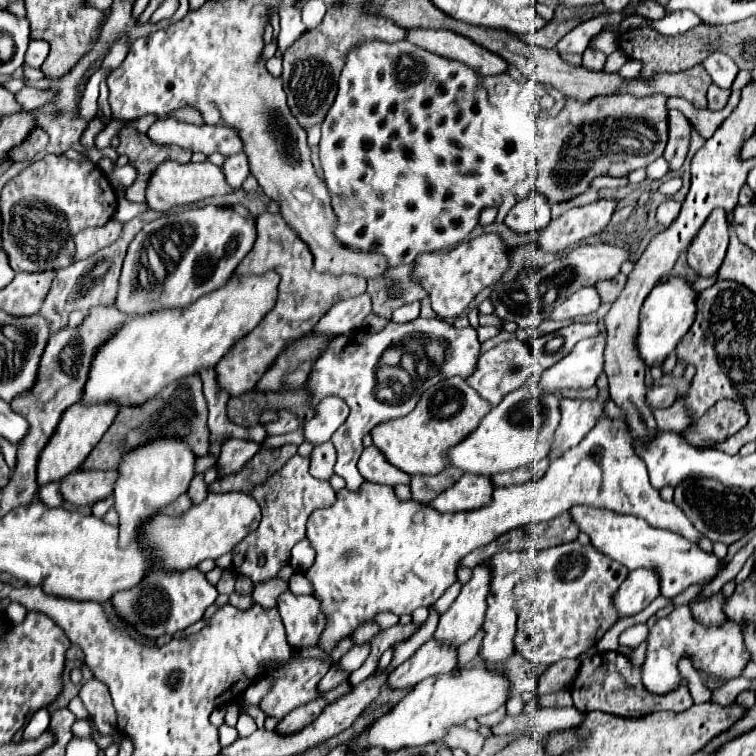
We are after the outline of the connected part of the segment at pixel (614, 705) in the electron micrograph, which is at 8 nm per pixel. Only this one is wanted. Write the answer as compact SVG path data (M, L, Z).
M608 651L608 653L596 653L592 657L594 661L584 661L580 663L578 677L574 679L570 693L574 699L574 707L584 713L584 711L604 711L608 715L624 717L624 719L638 719L642 715L650 715L656 711L672 711L672 713L682 713L692 705L692 697L688 693L688 687L680 687L680 691L672 691L672 695L648 695L644 687L640 687L640 667L632 669L630 661L626 655Z

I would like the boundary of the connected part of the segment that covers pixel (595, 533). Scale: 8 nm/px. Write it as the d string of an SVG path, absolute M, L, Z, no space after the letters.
M588 505L572 507L570 515L580 527L580 531L584 531L590 537L590 543L610 559L622 563L630 571L638 567L654 567L660 573L660 581L662 581L660 591L668 599L676 597L678 593L682 593L686 587L694 583L706 583L720 569L720 561L716 555L708 555L700 551L698 545L692 545L686 539L680 539L680 535L672 535L672 531L660 531L648 525L640 517L620 515L608 509L604 511Z

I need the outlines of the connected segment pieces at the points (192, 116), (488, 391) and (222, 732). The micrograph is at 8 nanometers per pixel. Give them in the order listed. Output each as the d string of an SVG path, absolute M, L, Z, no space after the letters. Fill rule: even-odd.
M186 107L186 109L176 111L176 113L174 113L174 117L176 117L176 119L186 119L188 123L202 123L200 113L198 113L196 109L192 109L192 107Z
M512 339L512 341L504 341L504 343L496 345L494 349L482 353L480 359L478 359L478 365L476 365L474 373L472 373L466 381L468 381L468 385L470 385L472 389L476 389L492 407L496 407L496 403L500 403L500 399L502 399L504 395L508 395L510 391L516 391L518 387L522 387L528 377L540 376L542 372L542 367L538 365L535 359L532 359L532 353L528 351L528 347L526 347L522 341Z
M226 723L218 727L218 741L220 741L220 747L232 745L236 739L238 739L238 731L236 731L234 727L228 727Z

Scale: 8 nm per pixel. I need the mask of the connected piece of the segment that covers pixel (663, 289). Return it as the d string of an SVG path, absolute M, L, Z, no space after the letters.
M668 277L650 291L640 311L640 335L638 335L638 347L646 367L652 365L658 367L664 363L666 355L676 349L678 341L686 335L686 331L694 323L694 317L696 317L696 293L686 279Z

